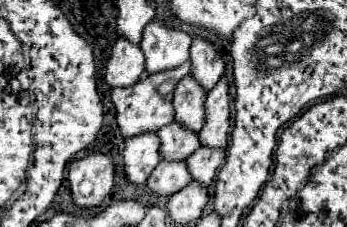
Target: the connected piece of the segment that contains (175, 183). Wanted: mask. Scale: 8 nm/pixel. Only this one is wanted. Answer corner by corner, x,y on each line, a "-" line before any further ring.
161,161
155,167
155,171
151,173
151,177
147,181
147,189
151,189
151,193
157,195
159,199
165,199
165,197
171,197
173,193
177,193
179,189
183,189
189,181
191,181
191,175
187,173
185,163

